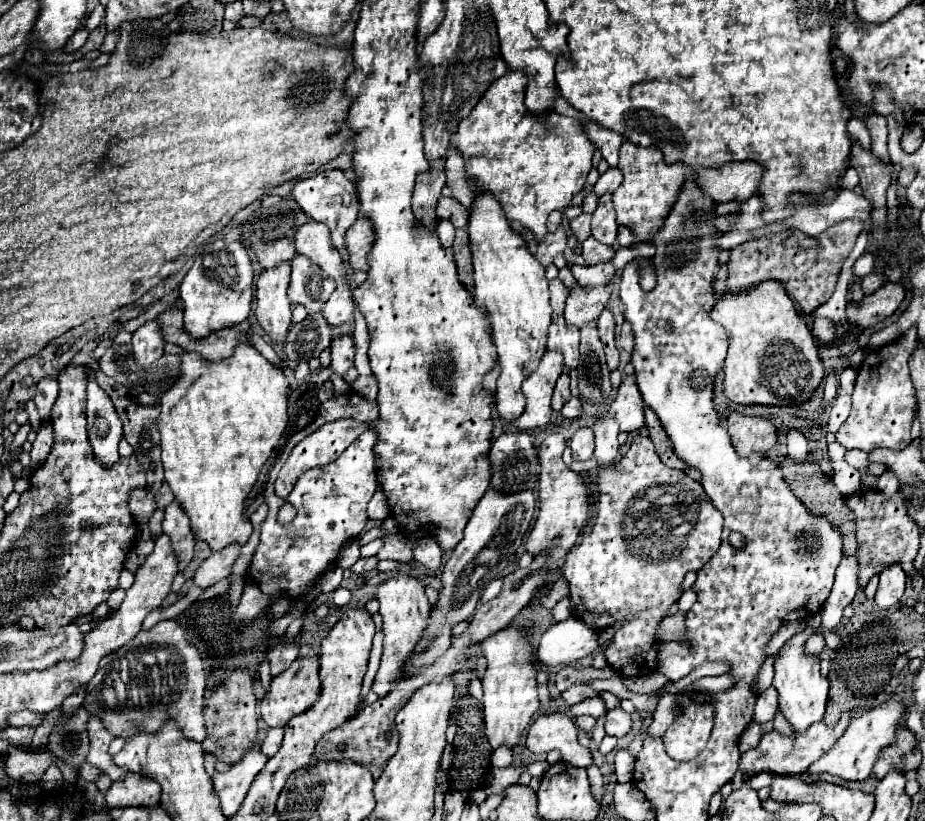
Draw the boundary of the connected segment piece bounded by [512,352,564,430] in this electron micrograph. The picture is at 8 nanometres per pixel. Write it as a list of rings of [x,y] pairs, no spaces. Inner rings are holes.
[[[546,352],[544,358],[540,360],[540,366],[522,384],[522,392],[526,396],[526,410],[520,418],[512,422],[516,428],[532,430],[548,424],[552,414],[550,398],[562,370],[564,370],[564,356],[560,352]]]

